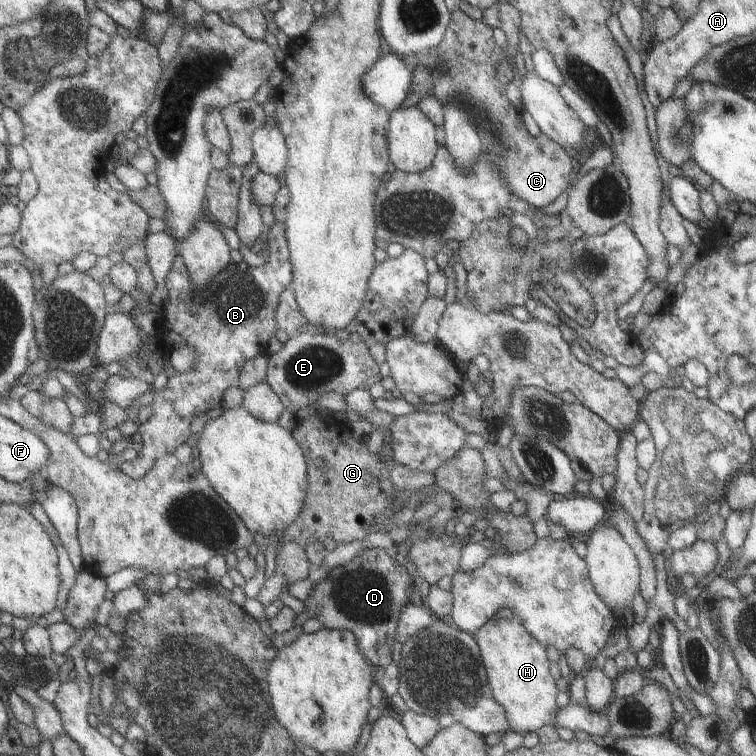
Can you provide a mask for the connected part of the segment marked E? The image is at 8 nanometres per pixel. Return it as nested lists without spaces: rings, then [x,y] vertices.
[[[307,332],[290,337],[283,345],[284,347],[280,351],[269,354],[265,381],[277,394],[285,409],[287,408],[296,415],[304,413],[306,406],[316,405],[317,398],[326,393],[347,393],[352,389],[370,390],[370,386],[374,386],[383,378],[379,364],[374,362],[368,346],[364,342],[341,341],[334,335]]]

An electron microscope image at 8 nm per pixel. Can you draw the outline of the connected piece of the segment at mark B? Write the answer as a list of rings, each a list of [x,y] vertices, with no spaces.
[[[274,222],[266,231],[269,243],[268,262],[260,266],[248,266],[243,260],[239,263],[232,261],[226,270],[220,272],[216,280],[210,282],[204,289],[198,289],[194,282],[183,254],[176,258],[172,272],[167,278],[167,287],[171,296],[169,305],[163,312],[163,332],[158,336],[162,344],[172,346],[172,350],[180,346],[194,345],[197,349],[197,357],[194,368],[184,374],[175,372],[170,374],[168,384],[161,390],[157,390],[152,405],[152,416],[140,424],[143,449],[132,461],[124,462],[123,469],[132,479],[146,476],[150,469],[167,454],[172,454],[184,446],[192,436],[192,424],[195,414],[212,414],[223,408],[228,401],[229,392],[236,388],[239,372],[243,364],[262,354],[262,350],[268,346],[268,340],[276,332],[274,322],[274,310],[277,310],[278,296],[282,296],[284,289],[290,286],[293,279],[293,268],[289,259],[289,248],[287,247],[287,236],[285,226],[282,222]]]

